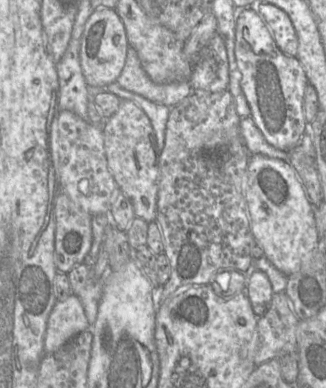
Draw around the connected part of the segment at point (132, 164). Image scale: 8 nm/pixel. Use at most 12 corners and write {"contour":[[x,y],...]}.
{"contour":[[121,100],[102,125],[108,168],[136,217],[156,221],[160,152]]}

